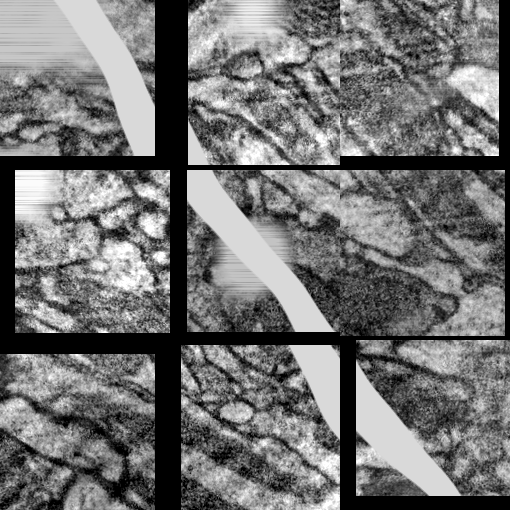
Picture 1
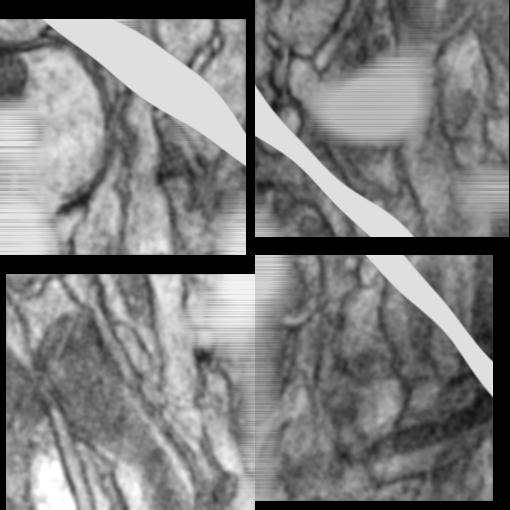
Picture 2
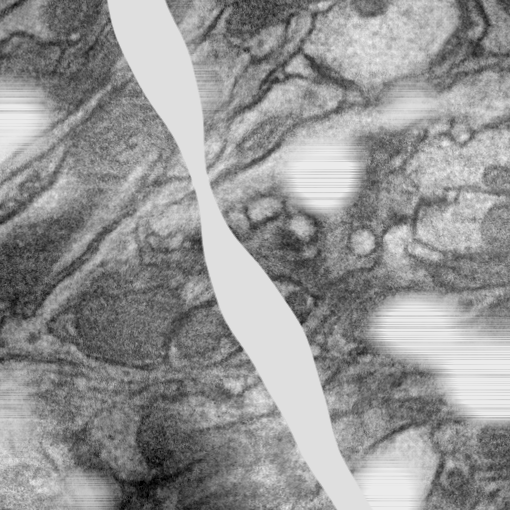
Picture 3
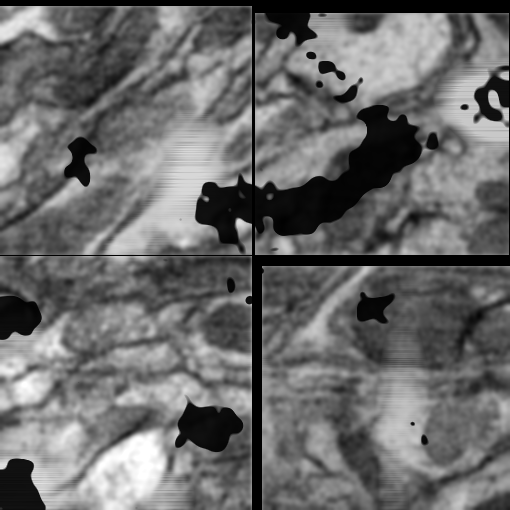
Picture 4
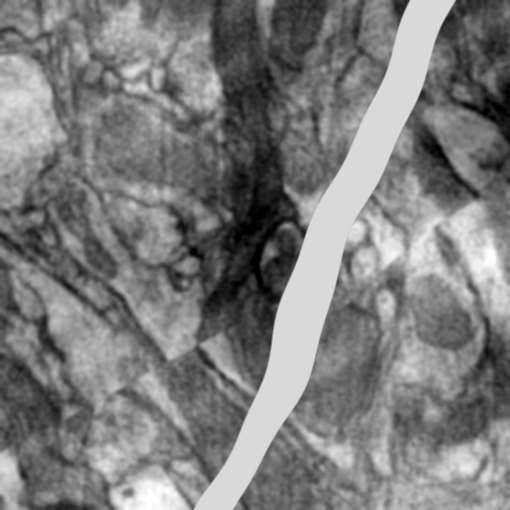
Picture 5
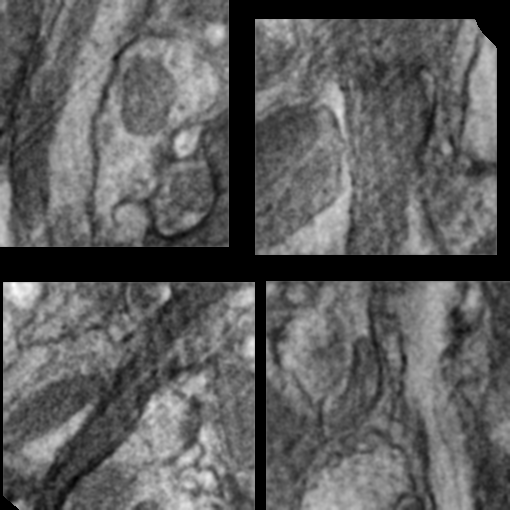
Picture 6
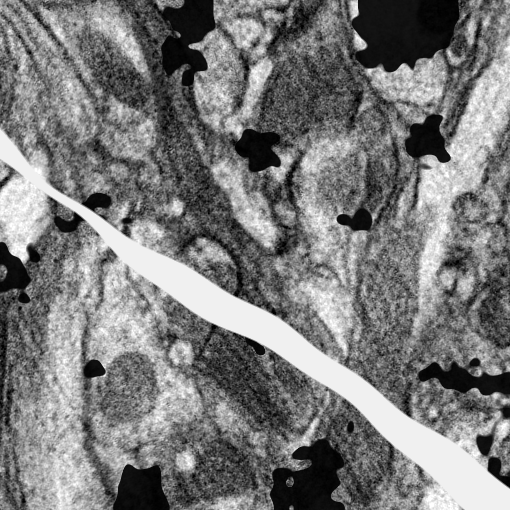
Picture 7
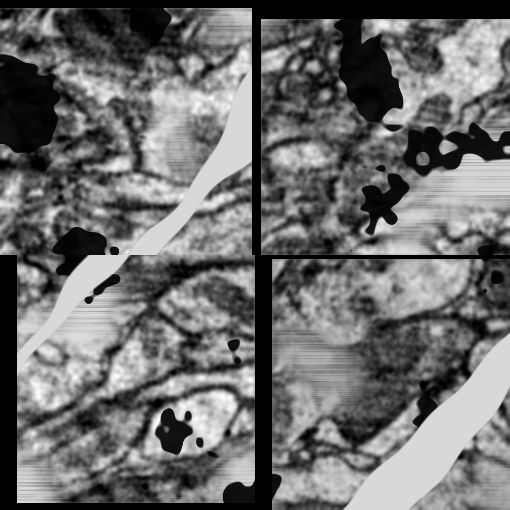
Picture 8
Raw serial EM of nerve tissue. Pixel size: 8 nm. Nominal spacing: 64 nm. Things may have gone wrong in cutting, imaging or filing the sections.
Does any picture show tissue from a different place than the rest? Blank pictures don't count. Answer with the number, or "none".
none

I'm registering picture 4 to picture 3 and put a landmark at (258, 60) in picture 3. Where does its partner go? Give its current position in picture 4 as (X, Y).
(232, 75)

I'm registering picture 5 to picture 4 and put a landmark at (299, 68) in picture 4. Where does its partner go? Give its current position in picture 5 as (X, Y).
(18, 199)

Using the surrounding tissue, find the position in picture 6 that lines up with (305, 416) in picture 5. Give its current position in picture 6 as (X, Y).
(330, 135)

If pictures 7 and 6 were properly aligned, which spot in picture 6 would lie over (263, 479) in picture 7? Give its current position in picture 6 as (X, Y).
(307, 62)

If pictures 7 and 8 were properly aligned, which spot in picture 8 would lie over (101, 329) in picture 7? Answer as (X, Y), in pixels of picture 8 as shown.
(43, 399)

